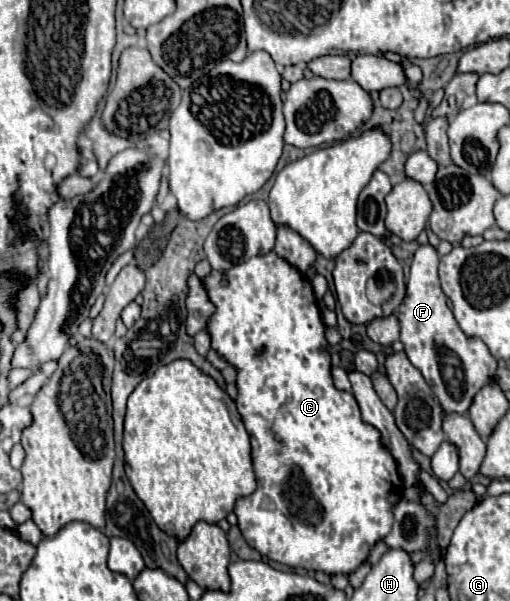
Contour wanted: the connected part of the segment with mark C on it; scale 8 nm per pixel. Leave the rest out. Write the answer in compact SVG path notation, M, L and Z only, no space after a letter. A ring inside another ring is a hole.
M270 252L266 256L250 258L248 262L242 262L228 272L212 272L204 282L206 282L206 290L208 290L210 300L216 304L216 312L208 322L208 332L212 336L212 348L220 356L224 356L232 366L238 368L236 406L238 406L242 422L250 434L254 472L256 472L256 482L258 482L258 490L254 490L250 496L238 498L236 506L234 506L234 514L238 516L238 526L242 530L242 536L246 538L246 542L254 550L258 550L262 556L268 556L270 560L274 560L278 564L314 570L314 572L322 570L324 574L330 574L330 576L354 572L360 564L366 562L374 544L380 542L382 536L386 536L386 532L390 532L390 524L394 522L392 510L394 510L394 504L402 498L404 482L402 482L402 476L398 474L398 466L396 466L390 450L382 444L380 432L362 420L360 408L358 408L358 402L354 400L354 396L350 392L336 390L332 384L330 352L328 352L328 342L324 338L324 322L320 318L320 310L316 306L316 298L314 298L314 292L312 292L308 278L302 276L286 260L282 260L276 252ZM260 348L264 348L262 354L258 354Z

